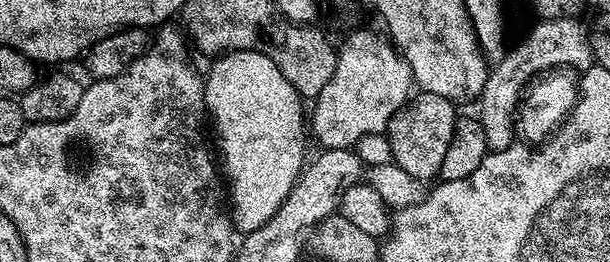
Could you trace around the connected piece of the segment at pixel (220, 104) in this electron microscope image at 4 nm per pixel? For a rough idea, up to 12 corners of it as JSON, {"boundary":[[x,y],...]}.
{"boundary":[[268,55],[204,81],[232,221],[274,218],[307,160],[304,101]]}

